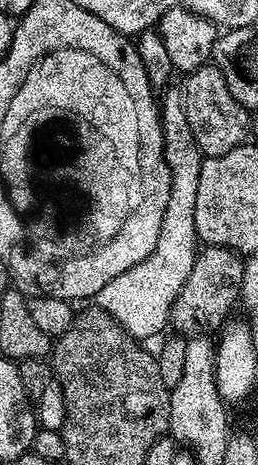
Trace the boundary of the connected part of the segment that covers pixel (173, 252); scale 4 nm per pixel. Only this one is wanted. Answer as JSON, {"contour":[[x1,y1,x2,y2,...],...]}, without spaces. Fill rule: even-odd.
{"contour":[[182,92,162,94,161,116,163,119,163,150,165,151,166,165,171,172,171,194,169,195,169,207,165,207,165,219,161,219,161,235,157,235,157,247,141,263,129,267,125,275,117,275,106,287,101,287,93,299,94,308,105,311,129,335,136,339,143,337,155,337,163,328,167,329,171,320,171,308,181,295,181,287,185,287,185,279,189,279,189,271,193,271,195,257,199,254,201,242,197,235,197,179,201,179,201,167,203,166,203,152,197,145,197,139,193,137,193,131,189,128,189,115,185,115,185,103]]}

